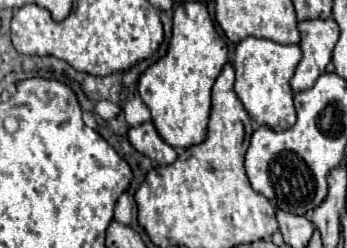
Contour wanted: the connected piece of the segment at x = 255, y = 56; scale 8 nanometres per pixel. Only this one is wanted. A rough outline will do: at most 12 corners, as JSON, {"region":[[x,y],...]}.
{"region":[[245,38],[235,92],[257,124],[295,124],[297,44]]}

